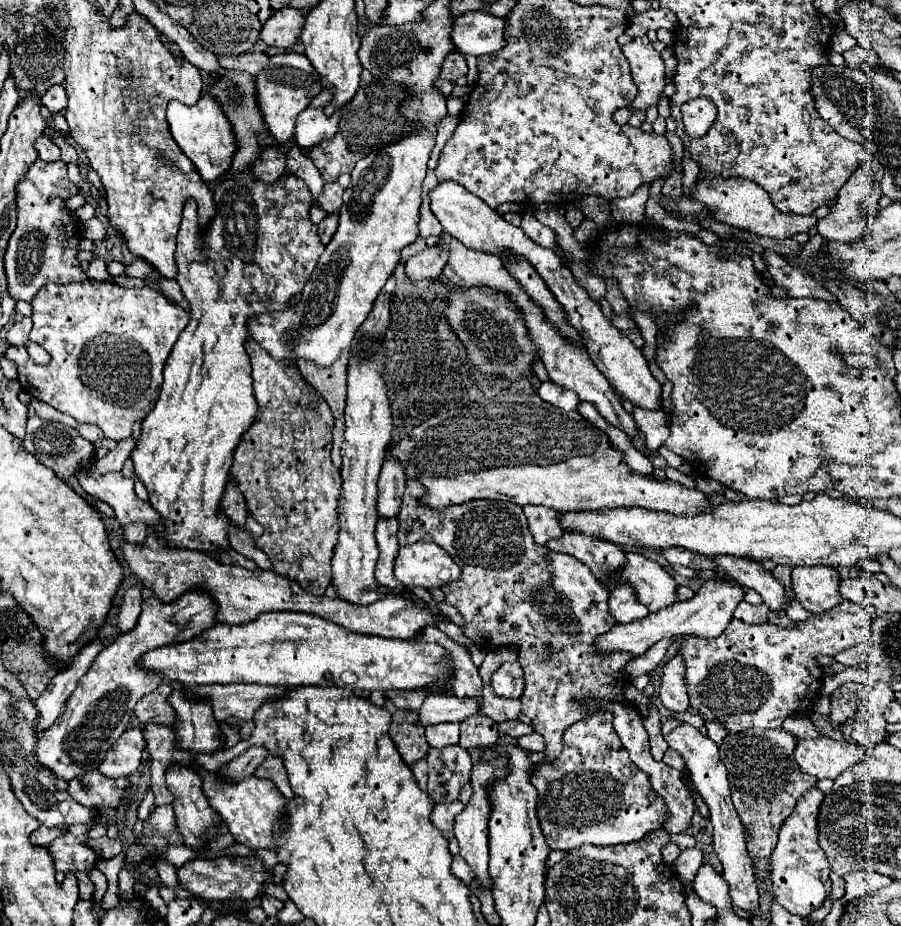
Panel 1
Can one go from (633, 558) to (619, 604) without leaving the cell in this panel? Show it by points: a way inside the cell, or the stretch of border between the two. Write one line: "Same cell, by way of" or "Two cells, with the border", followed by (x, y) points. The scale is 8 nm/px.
Two cells, with the border (617, 584), (628, 582), (630, 585), (632, 585), (632, 587), (635, 589), (638, 601), (640, 601), (642, 605), (645, 605), (648, 608), (649, 613)

